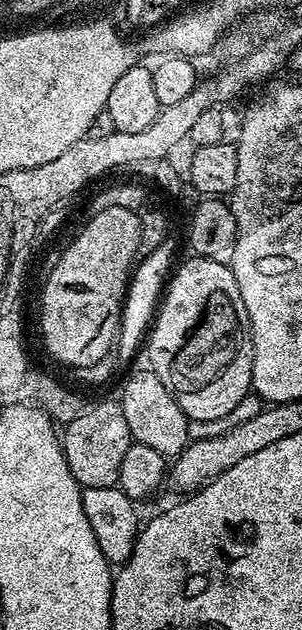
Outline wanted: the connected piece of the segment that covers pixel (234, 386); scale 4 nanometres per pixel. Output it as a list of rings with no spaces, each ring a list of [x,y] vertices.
[[[190,258],[174,268],[166,284],[145,351],[150,370],[171,390],[188,420],[215,423],[233,414],[252,390],[251,322],[230,266]]]

